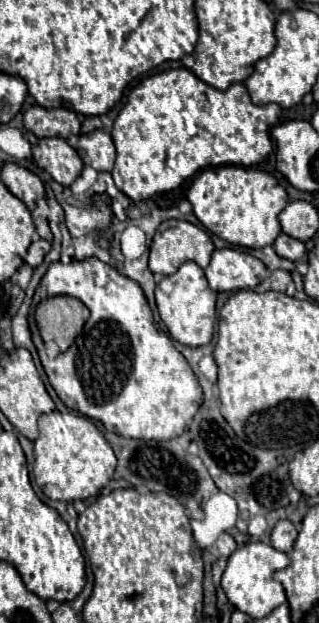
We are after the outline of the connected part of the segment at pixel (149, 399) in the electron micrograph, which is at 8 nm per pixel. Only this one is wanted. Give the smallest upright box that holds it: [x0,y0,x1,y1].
[33,259,203,441]

